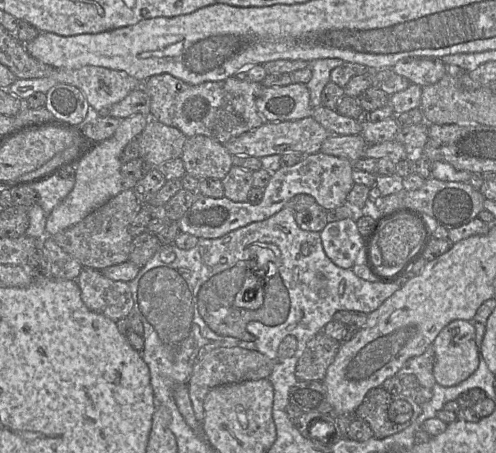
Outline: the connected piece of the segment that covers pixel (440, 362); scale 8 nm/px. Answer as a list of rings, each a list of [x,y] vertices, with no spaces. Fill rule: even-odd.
[[[461,319],[450,322],[440,331],[432,344],[436,383],[452,387],[478,369],[480,350],[475,335],[474,322]]]

